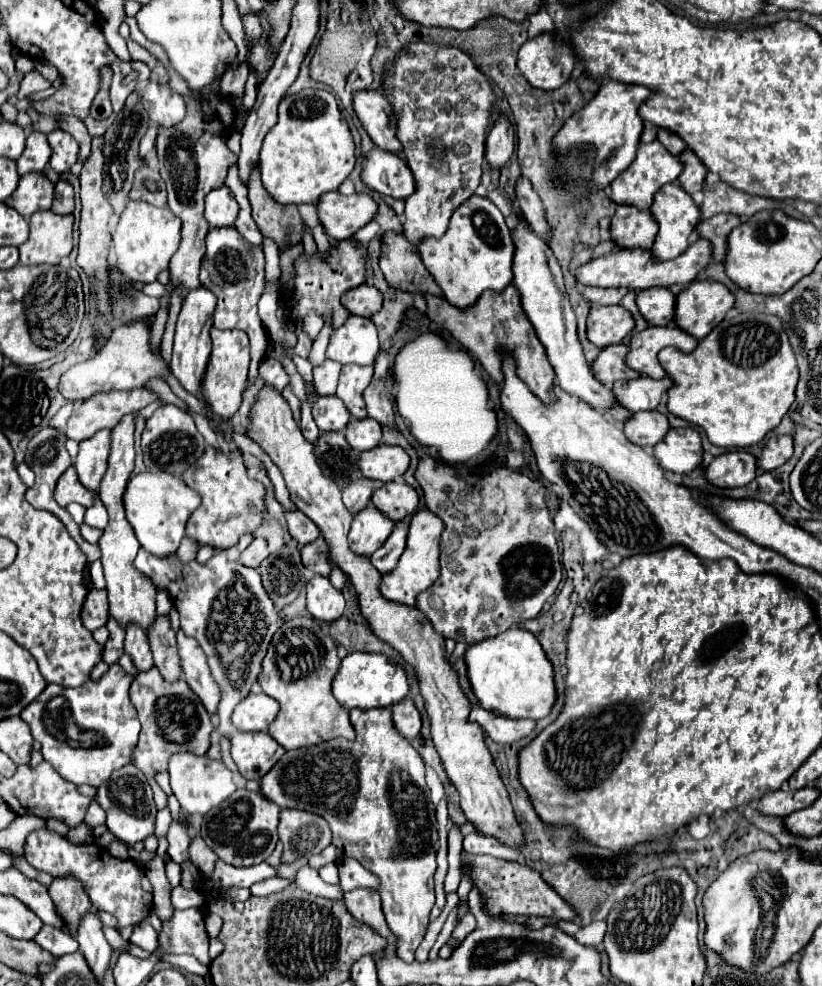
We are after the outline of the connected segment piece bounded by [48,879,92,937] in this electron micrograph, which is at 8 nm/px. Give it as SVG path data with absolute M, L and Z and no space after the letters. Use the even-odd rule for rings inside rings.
M54 879L48 889L58 915L64 921L64 927L74 937L78 933L82 917L92 909L88 895L80 891L80 883L76 879Z

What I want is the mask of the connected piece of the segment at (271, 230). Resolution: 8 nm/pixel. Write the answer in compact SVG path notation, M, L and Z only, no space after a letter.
M258 167L256 171L252 171L248 181L248 199L252 205L252 217L260 233L272 239L280 251L302 243L302 233L306 225L298 213L298 207L296 205L284 207L276 203L268 195L268 191L264 191L264 185L260 183Z

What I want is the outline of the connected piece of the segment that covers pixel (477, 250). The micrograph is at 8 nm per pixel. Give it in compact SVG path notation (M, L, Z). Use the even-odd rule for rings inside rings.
M480 195L466 199L450 217L448 231L440 239L422 239L418 253L440 285L448 303L464 309L476 303L482 291L502 291L512 283L514 241L498 207Z

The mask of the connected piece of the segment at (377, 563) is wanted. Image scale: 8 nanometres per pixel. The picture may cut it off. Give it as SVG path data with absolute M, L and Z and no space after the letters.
M396 527L392 531L392 535L386 539L386 543L378 551L374 551L370 559L372 559L374 567L382 575L390 573L396 567L402 551L404 551L404 547L406 547L406 529L404 527Z

